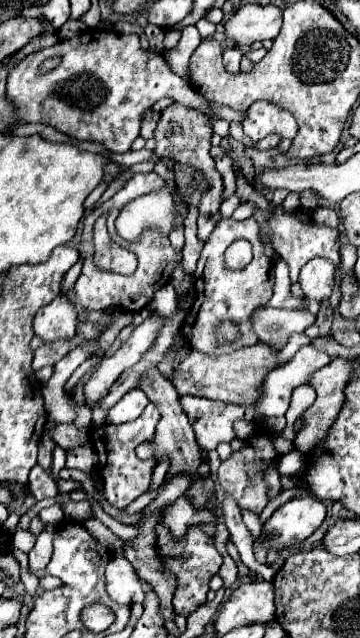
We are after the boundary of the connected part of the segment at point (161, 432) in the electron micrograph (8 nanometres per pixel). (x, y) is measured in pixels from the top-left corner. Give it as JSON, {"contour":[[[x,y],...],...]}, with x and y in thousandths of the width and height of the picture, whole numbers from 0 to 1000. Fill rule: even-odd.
{"contour":[[[417,577],[411,585],[394,591],[389,602],[383,603],[417,627],[439,636],[450,655],[433,668],[433,680],[428,680],[428,690],[422,693],[400,693],[378,702],[378,712],[383,718],[417,718],[417,715],[433,715],[439,724],[472,718],[478,721],[478,730],[472,730],[472,743],[494,743],[494,740],[539,740],[550,730],[556,730],[556,699],[539,687],[539,674],[533,674],[533,665],[522,661],[522,652],[511,649],[506,636],[500,636],[500,621],[483,608],[483,602],[464,592],[458,592],[436,577]]]}

